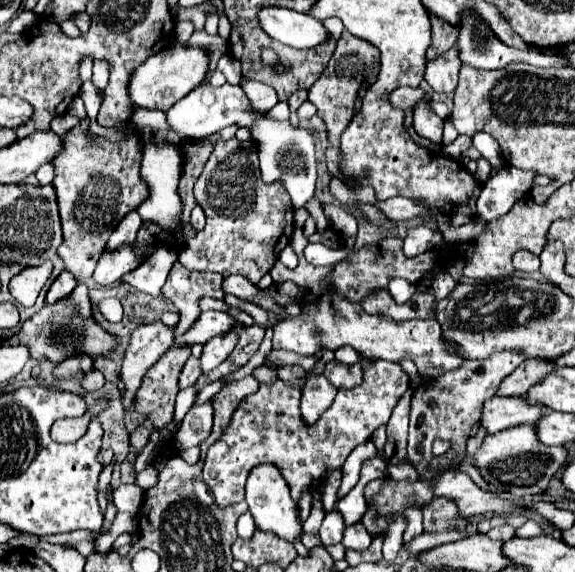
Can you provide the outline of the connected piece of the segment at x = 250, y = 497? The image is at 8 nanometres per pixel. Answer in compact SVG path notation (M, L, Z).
M273 464L255 466L249 472L249 478L247 478L247 484L245 484L245 500L249 504L249 512L253 514L257 528L275 532L277 536L281 536L287 542L293 542L295 538L299 538L303 534L301 524L295 520L295 502L289 496L287 482L283 480L279 468L275 468Z

